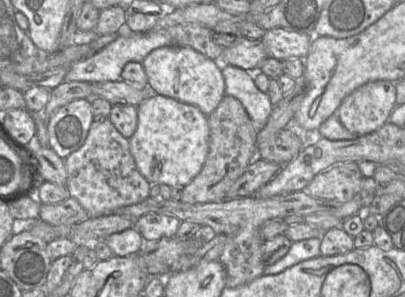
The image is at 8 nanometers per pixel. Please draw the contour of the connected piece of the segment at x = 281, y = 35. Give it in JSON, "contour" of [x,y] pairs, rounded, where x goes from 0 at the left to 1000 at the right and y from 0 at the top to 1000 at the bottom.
{"contour":[[[677,94],[659,101],[644,138],[662,192],[696,205],[716,195],[753,195],[770,125],[756,111]]]}

